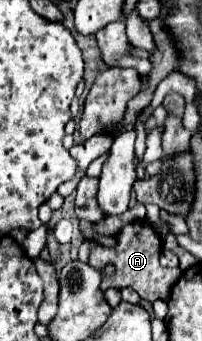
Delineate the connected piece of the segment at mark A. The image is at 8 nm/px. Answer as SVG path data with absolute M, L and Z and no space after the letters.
M130 222L130 224L126 224L120 232L118 232L118 236L116 236L116 240L118 240L118 246L116 248L104 248L104 246L98 246L98 248L94 248L92 252L90 252L90 260L88 260L88 264L90 266L94 266L94 268L98 268L98 270L102 270L104 268L104 264L108 264L108 262L112 262L114 266L116 266L116 272L114 272L114 276L112 278L102 278L102 290L106 290L106 288L110 288L110 286L114 286L114 288L124 288L124 286L130 286L130 288L134 288L138 294L140 294L140 298L144 298L144 300L150 300L150 302L154 302L154 300L158 300L158 298L162 298L162 300L168 300L170 298L170 288L176 284L176 280L180 278L180 274L182 274L182 270L176 270L176 268L162 268L160 266L160 262L158 262L158 258L160 258L160 236L154 232L154 228L150 226L150 224L144 224L144 222Z

